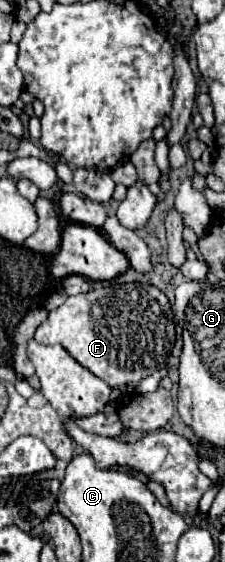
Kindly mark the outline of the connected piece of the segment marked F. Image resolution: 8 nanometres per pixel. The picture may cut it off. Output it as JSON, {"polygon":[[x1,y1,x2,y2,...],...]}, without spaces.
{"polygon":[[93,283,87,293,69,297,61,307,49,311,49,317,35,331,35,339,45,345,63,345,77,363,103,379,109,387,125,387,131,381,141,381,167,365,175,345,175,323,167,295,151,283]]}

